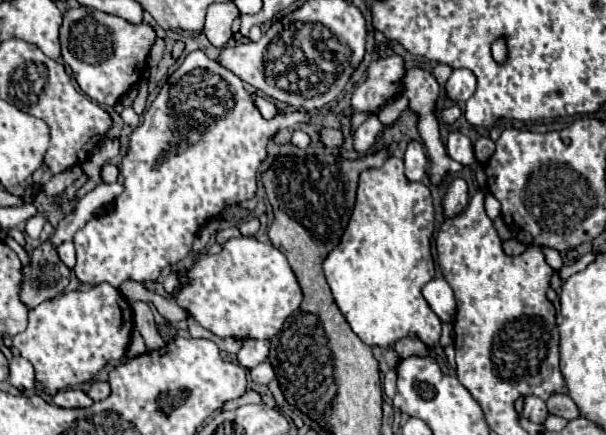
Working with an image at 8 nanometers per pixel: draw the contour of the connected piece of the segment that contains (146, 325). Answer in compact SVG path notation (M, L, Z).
M138 301L138 303L134 303L132 313L134 313L134 327L144 337L148 351L154 351L154 349L164 347L164 341L162 341L162 337L160 337L160 333L156 329L156 323L154 323L154 317L152 317L150 307L146 303Z

